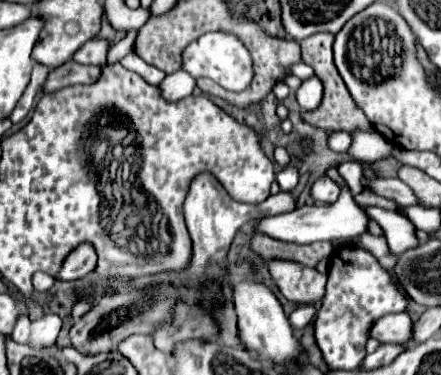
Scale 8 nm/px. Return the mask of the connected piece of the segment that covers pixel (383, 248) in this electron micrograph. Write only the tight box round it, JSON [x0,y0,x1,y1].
[352,234,392,262]

